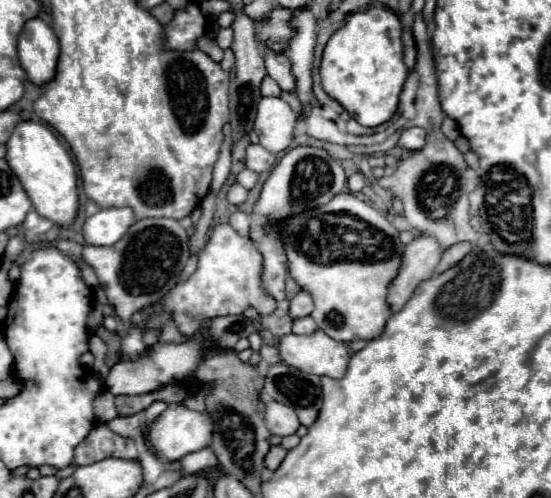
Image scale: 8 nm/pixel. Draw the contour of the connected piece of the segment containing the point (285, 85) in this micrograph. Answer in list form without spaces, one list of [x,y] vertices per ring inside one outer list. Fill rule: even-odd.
[[[264,49],[264,61],[266,61],[266,73],[280,85],[280,89],[294,93],[294,75],[290,71],[290,59],[284,51],[270,51]]]

